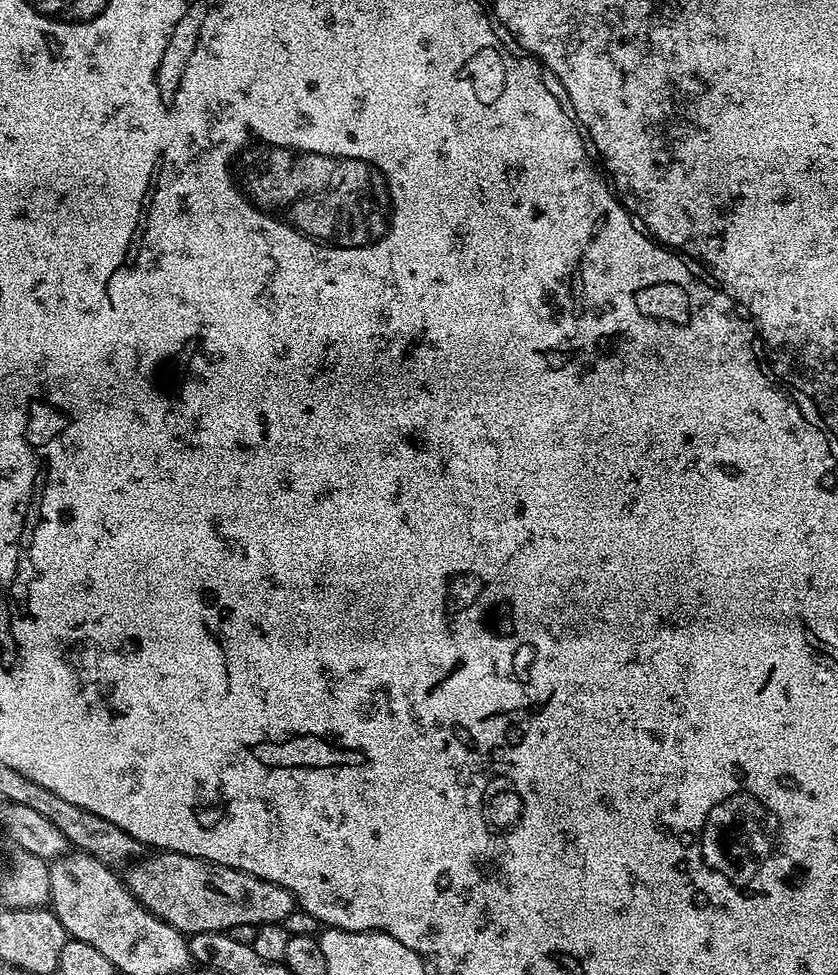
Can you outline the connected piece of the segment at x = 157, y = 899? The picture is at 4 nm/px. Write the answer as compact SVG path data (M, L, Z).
M157 851L145 854L135 862L127 865L122 880L128 889L138 898L138 902L150 914L162 918L170 926L174 926L185 934L193 932L227 932L230 926L246 926L247 924L283 924L284 919L298 908L295 898L282 886L274 882L266 882L254 874L239 872L221 864L212 864L208 860L199 860L177 852Z

